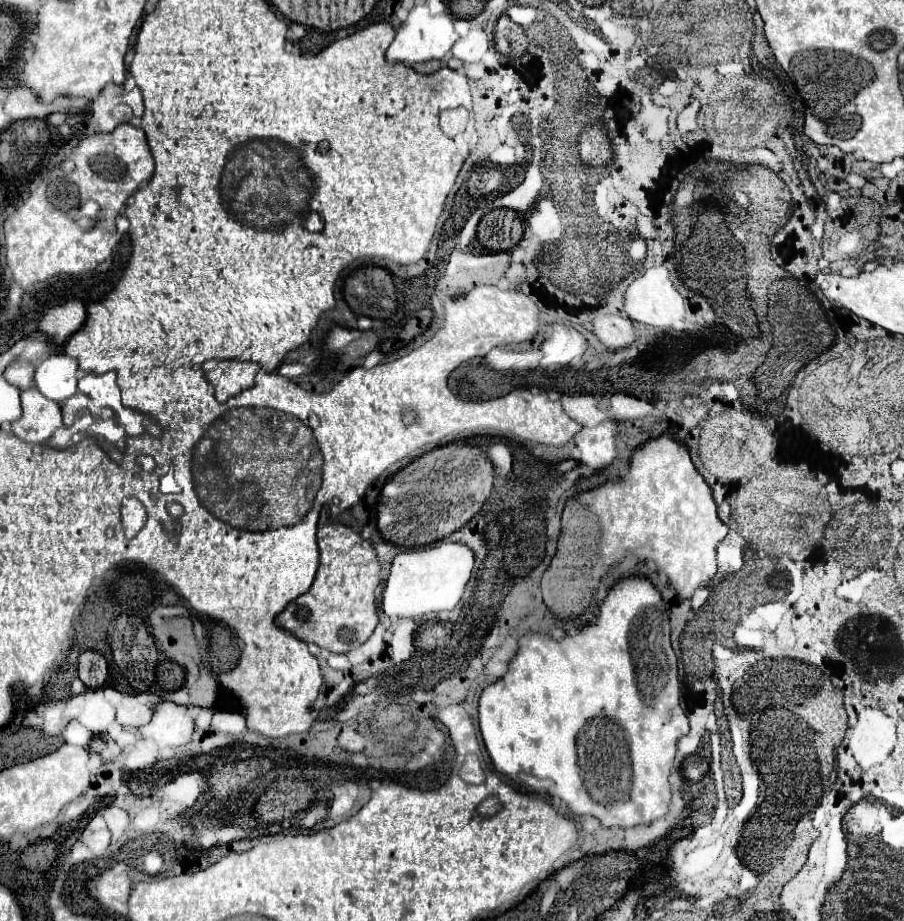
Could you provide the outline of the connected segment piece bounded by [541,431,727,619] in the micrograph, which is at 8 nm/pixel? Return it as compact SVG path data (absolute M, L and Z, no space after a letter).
M665 431L659 437L651 437L633 449L629 471L617 481L605 481L603 485L579 493L567 499L561 517L561 535L557 541L557 555L543 573L541 589L545 605L559 617L575 617L583 613L593 603L593 591L597 589L597 579L607 573L607 569L623 559L625 555L637 555L645 561L655 561L659 571L669 577L681 599L689 599L697 589L705 587L715 571L715 547L727 535L727 525L717 517L717 505L713 499L713 489L707 485L703 475L695 469L687 443L681 443Z

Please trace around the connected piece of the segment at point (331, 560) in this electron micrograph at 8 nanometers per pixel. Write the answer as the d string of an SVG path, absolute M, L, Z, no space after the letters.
M321 519L317 525L317 543L321 561L311 589L291 601L277 615L275 623L305 643L315 643L331 653L347 653L365 643L377 625L375 589L381 583L381 567L373 545L339 521L327 523Z

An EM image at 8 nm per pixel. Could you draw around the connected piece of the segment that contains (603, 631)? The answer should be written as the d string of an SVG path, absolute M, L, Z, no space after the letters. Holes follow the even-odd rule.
M629 575L615 581L615 585L609 589L607 597L599 605L599 613L583 627L579 627L573 633L565 633L561 639L555 639L545 633L531 633L529 637L519 639L519 649L509 661L507 673L491 683L487 689L483 689L479 699L479 727L485 741L485 747L489 751L489 757L493 761L493 767L497 773L509 778L516 785L527 788L530 792L540 794L549 793L551 797L559 797L575 815L593 815L597 817L605 827L637 827L647 825L667 813L667 805L671 799L671 787L669 787L669 771L675 759L675 745L679 737L683 737L689 731L687 717L679 705L679 681L677 681L677 657L669 643L669 615L663 607L663 597L659 589L649 581L645 575ZM585 787L599 789L599 807L589 807L589 793L585 793Z

